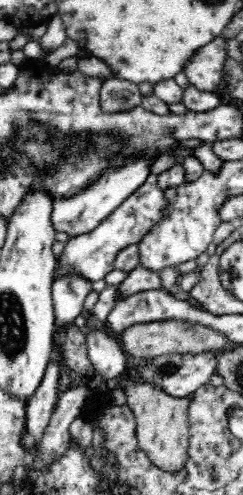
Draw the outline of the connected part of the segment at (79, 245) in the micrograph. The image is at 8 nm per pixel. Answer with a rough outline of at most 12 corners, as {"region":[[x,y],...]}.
{"region":[[151,173],[95,230],[69,237],[54,279],[114,274],[118,252],[164,218]]}

